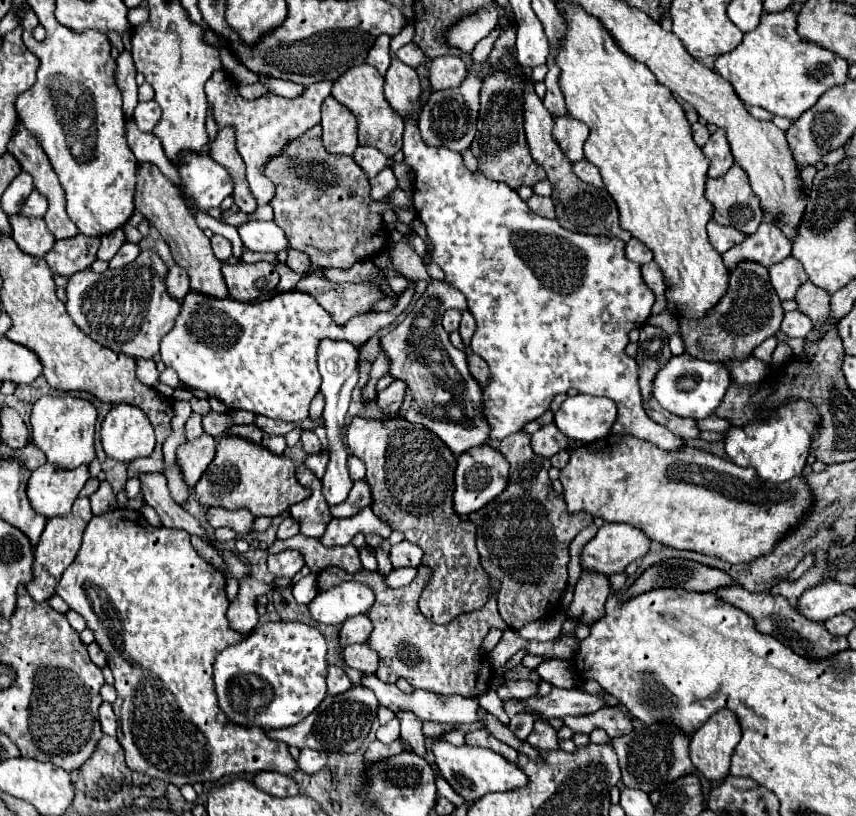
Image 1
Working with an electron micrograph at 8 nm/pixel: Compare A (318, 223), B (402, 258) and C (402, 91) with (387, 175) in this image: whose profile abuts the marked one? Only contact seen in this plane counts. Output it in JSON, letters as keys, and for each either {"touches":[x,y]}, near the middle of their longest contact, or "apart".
{"A":{"touches":[380,198]},"B":"apart","C":"apart"}

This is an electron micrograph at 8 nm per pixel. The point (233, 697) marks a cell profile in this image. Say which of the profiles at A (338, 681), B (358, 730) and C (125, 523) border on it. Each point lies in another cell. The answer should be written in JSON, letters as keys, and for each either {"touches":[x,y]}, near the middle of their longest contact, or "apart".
{"A":{"touches":[326,679]},"B":{"touches":[299,721]},"C":{"touches":[215,692]}}

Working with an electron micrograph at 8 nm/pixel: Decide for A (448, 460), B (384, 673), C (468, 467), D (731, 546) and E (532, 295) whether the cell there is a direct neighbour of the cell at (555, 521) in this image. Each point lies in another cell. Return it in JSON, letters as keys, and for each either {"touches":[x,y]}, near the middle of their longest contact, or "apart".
{"A":{"touches":[477,549]},"B":{"touches":[496,601]},"C":{"touches":[506,484]},"D":{"touches":[577,511]},"E":{"touches":[510,434]}}

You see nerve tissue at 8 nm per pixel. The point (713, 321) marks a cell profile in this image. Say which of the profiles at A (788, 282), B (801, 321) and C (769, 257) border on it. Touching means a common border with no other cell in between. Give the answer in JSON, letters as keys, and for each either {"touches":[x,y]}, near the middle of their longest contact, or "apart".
{"A":{"touches":[772,286]},"B":{"touches":[781,321]},"C":{"touches":[752,261]}}

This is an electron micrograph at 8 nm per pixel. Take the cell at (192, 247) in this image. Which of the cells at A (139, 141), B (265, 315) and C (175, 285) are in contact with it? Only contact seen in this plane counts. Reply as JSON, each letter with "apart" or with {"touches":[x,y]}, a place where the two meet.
{"A":{"touches":[161,172]},"B":{"touches":[209,294]},"C":{"touches":[186,273]}}

